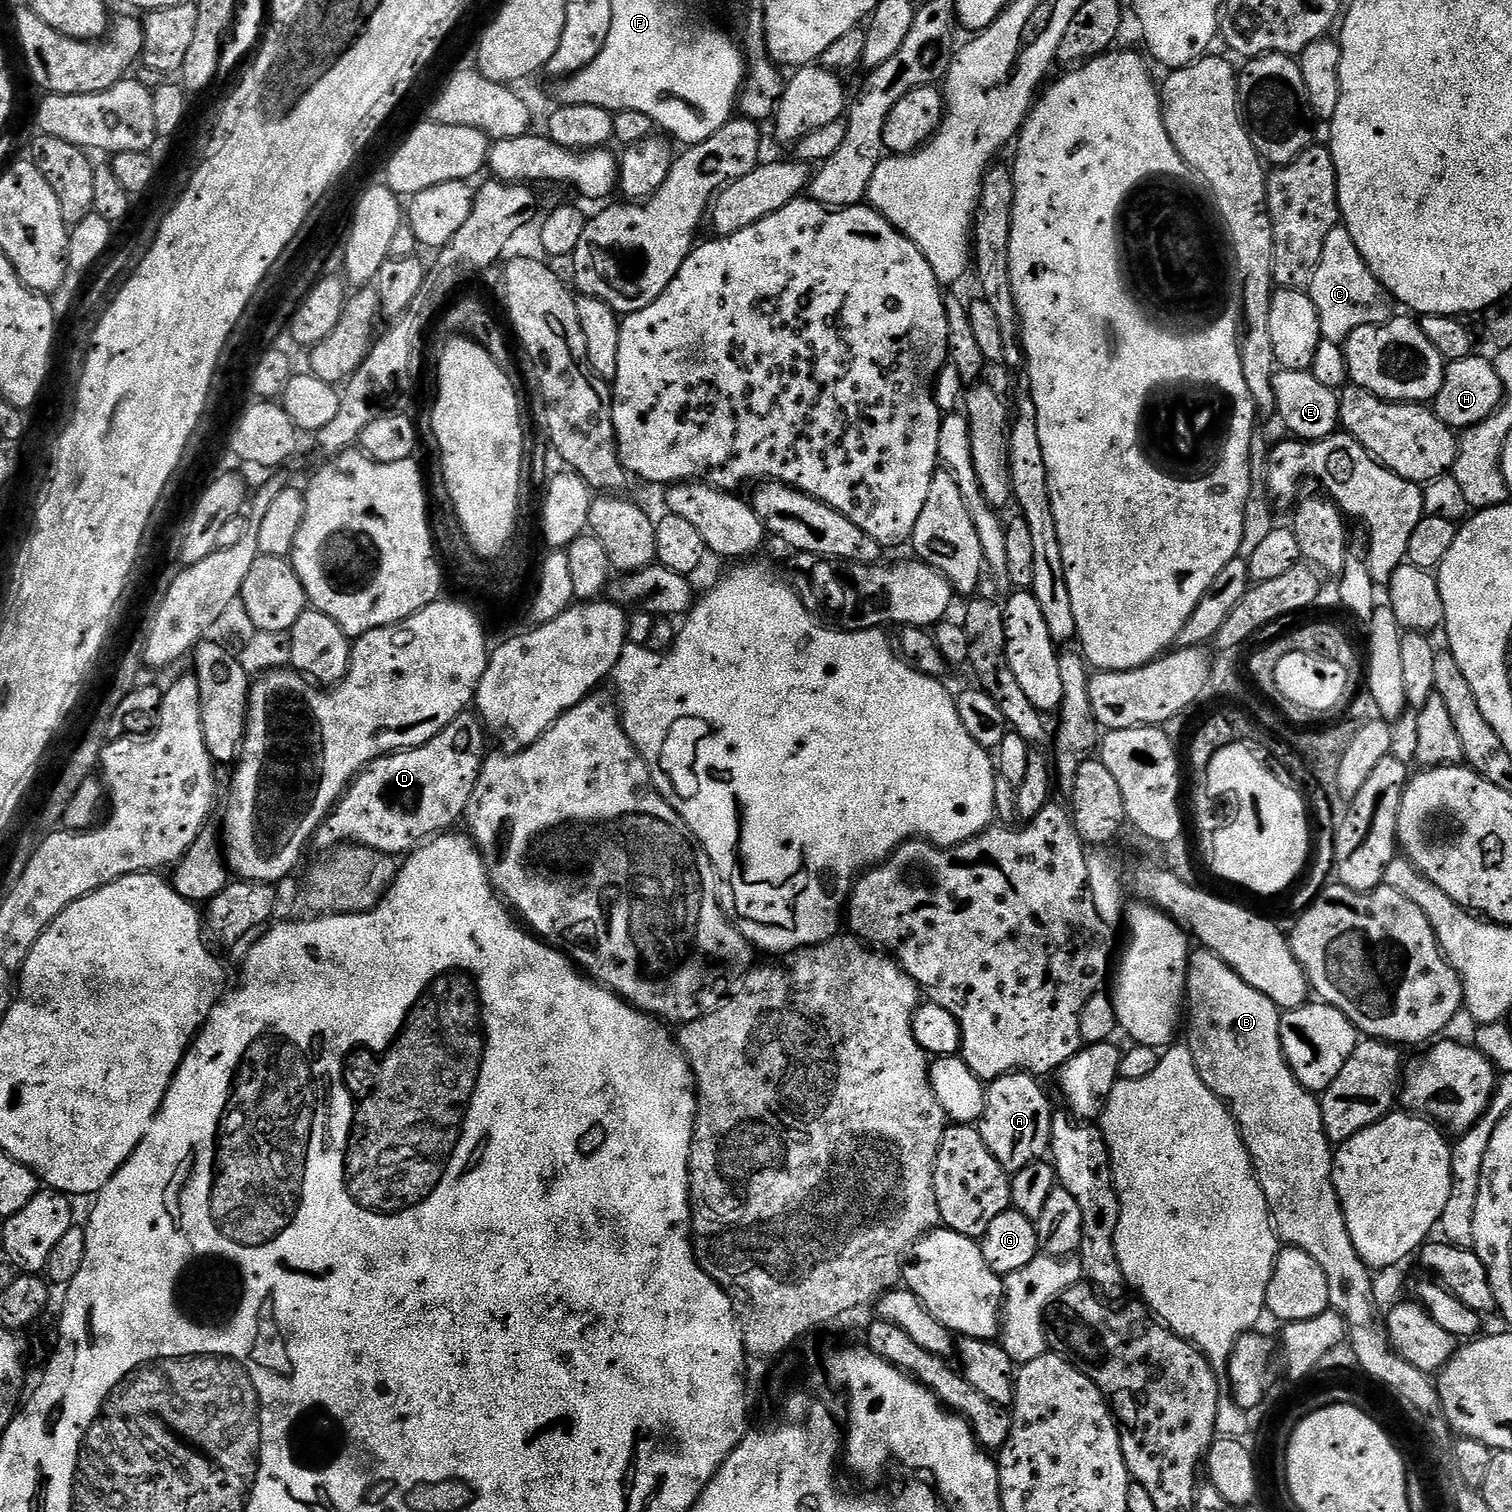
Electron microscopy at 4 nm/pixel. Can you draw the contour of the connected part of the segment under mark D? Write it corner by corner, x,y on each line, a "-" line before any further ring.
465,710
458,718
454,718
454,722
450,722
450,726
446,726
446,730
430,738
430,742
409,748
407,752
392,752
389,756
378,758
359,772
344,791
343,798
328,813
314,837
315,847
323,850
354,843
400,858
415,852
421,844
447,833
451,829
448,827
468,811
470,794
474,794
478,774
484,765
484,736
486,729
479,715

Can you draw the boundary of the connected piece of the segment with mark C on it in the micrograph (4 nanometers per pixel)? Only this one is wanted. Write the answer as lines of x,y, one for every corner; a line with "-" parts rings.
1343,226
1326,234
1322,258
1306,291
1314,302
1314,310
1318,310
1321,337
1335,344
1343,345
1354,330
1362,326
1380,326
1394,315
1392,296
1384,289
1382,282
1374,278
1370,266
1366,266
1362,254
1358,254
1354,238
1350,238
1347,228

